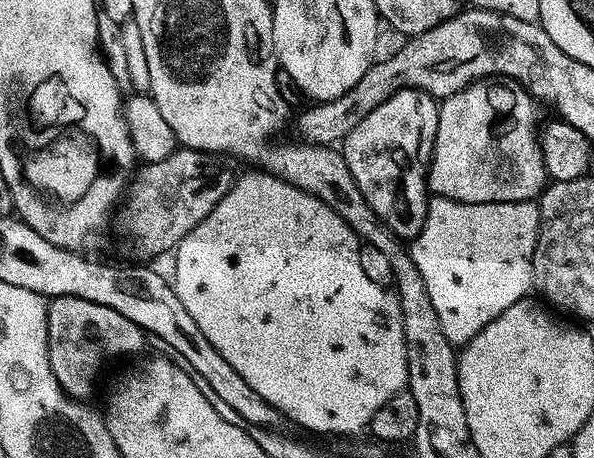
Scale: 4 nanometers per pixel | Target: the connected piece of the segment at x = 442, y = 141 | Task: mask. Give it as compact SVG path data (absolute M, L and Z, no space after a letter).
M507 77L478 79L458 93L439 100L438 129L432 146L432 162L428 165L429 192L462 203L527 203L535 200L550 179L540 148L538 128L542 118L539 109L532 94L521 83Z

